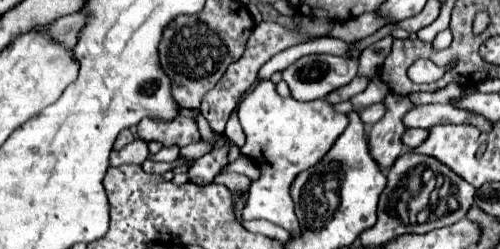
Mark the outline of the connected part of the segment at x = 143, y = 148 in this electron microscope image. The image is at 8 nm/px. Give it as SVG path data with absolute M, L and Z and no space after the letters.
M140 138L130 142L122 150L112 150L110 154L110 166L122 166L122 164L142 164L148 158L148 144Z

